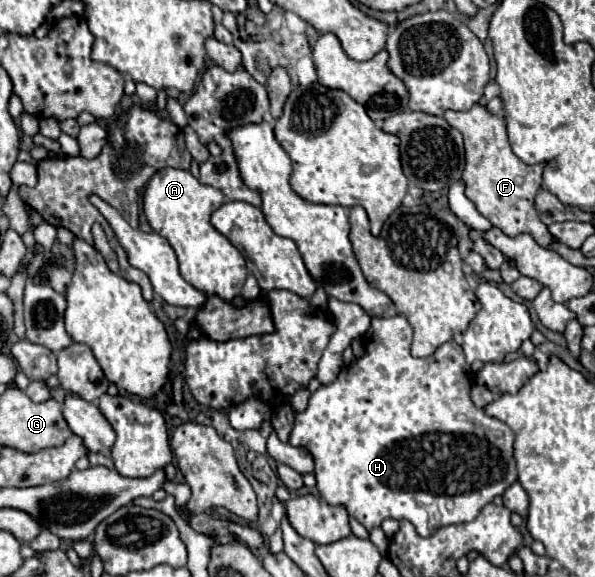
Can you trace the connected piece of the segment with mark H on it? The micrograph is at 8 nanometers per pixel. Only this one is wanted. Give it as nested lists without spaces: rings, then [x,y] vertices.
[[[397,314],[393,318],[373,318],[371,328],[363,336],[365,356],[355,360],[347,368],[343,368],[335,382],[331,382],[329,386],[319,386],[319,390],[311,394],[307,410],[295,414],[295,426],[293,426],[289,442],[291,442],[291,446],[303,446],[311,452],[311,456],[315,460],[317,488],[319,488],[319,492],[321,492],[321,496],[325,498],[327,504],[343,506],[349,512],[349,516],[359,520],[367,530],[373,530],[375,526],[381,526],[381,522],[385,518],[393,518],[393,520],[409,520],[409,522],[413,522],[413,526],[417,528],[417,532],[421,536],[429,536],[433,530],[427,526],[427,510],[425,510],[427,506],[435,504],[441,512],[441,520],[439,520],[437,528],[439,526],[449,526],[449,524],[471,522],[481,512],[481,508],[485,504],[493,502],[495,496],[503,494],[517,480],[517,470],[515,470],[515,458],[513,458],[513,432],[511,432],[511,428],[505,422],[501,422],[493,416],[487,416],[485,410],[475,408],[475,404],[469,398],[469,388],[471,388],[471,382],[473,382],[473,370],[465,362],[463,348],[457,342],[451,340],[451,342],[445,342],[443,346],[439,346],[427,358],[413,358],[409,354],[411,336],[413,336],[413,328],[409,326],[409,322],[403,314]]]

